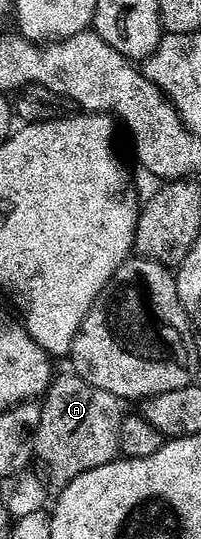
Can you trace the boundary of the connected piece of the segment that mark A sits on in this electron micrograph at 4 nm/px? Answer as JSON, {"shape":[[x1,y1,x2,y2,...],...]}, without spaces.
{"shape":[[74,374,56,375,39,404,41,422,37,422,35,431,34,459,43,463,46,479,52,485,62,486,77,478,77,474,116,459,120,455,123,408,124,401,119,397,109,394,109,390,101,390,101,386,85,382,85,378]]}

